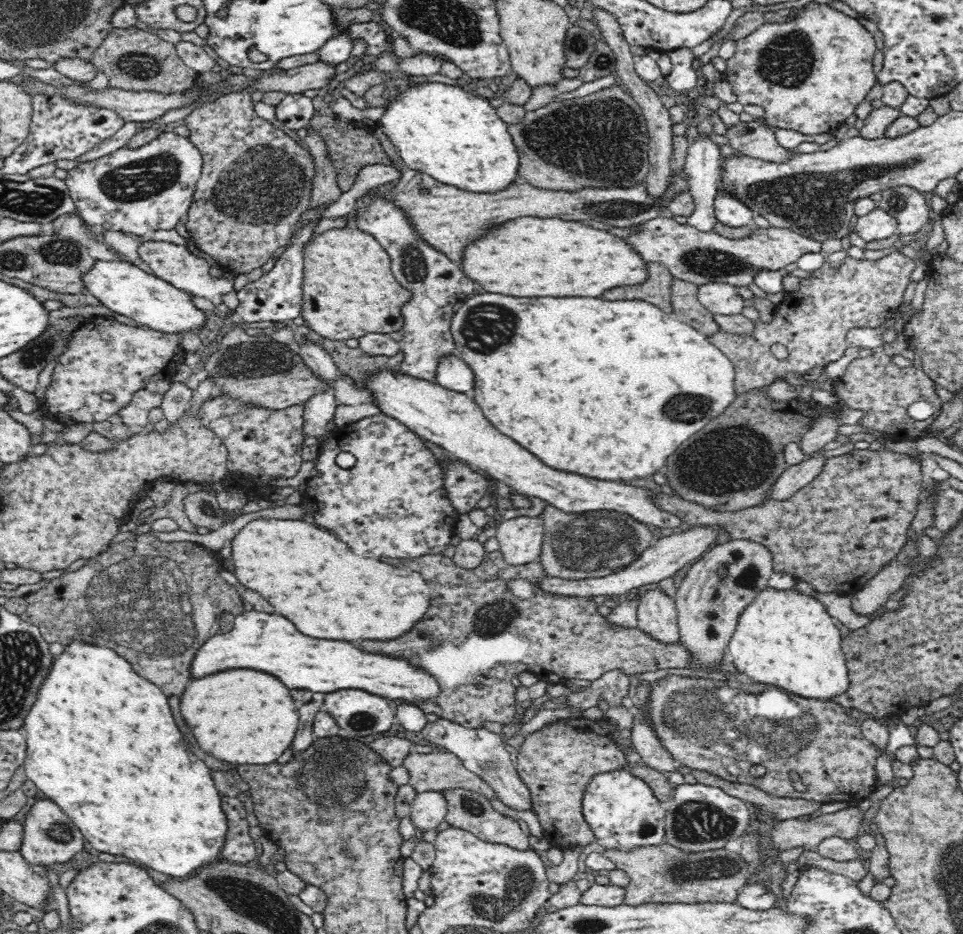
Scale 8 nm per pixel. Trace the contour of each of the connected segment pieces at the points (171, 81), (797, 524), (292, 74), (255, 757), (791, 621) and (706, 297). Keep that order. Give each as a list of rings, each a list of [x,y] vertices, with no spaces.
[[[136,27],[112,28],[102,44],[92,52],[91,64],[108,76],[112,87],[124,91],[182,94],[198,82],[198,74],[182,63],[175,45]]]
[[[882,447],[877,453],[869,449],[853,449],[847,454],[827,458],[820,474],[790,498],[766,501],[739,511],[714,511],[688,502],[676,494],[650,491],[648,497],[654,505],[675,514],[688,525],[719,524],[723,526],[723,532],[730,534],[730,538],[745,538],[770,548],[774,571],[790,573],[820,593],[854,595],[896,559],[908,542],[909,527],[919,508],[920,490],[924,482],[915,457]]]
[[[319,61],[278,72],[272,76],[262,76],[255,79],[254,91],[261,90],[263,93],[274,91],[283,94],[297,94],[314,89],[324,91],[335,84],[336,67]]]
[[[224,670],[220,674],[210,674],[208,678],[192,680],[182,694],[180,712],[196,736],[202,750],[218,760],[232,764],[270,764],[274,762],[292,742],[298,728],[298,710],[290,690],[272,674],[256,670]]]
[[[769,586],[758,592],[752,601],[740,612],[739,622],[726,650],[728,659],[741,672],[736,679],[737,682],[774,684],[798,696],[820,700],[830,700],[848,689],[850,680],[846,659],[842,653],[843,638],[840,637],[840,632],[833,622],[834,618],[828,614],[822,602],[794,588],[775,590]]]
[[[706,282],[698,286],[698,300],[713,314],[741,314],[744,299],[736,287],[724,282]]]

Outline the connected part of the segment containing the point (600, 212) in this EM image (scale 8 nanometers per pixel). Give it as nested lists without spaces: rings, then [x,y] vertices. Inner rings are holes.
[[[368,120],[363,125],[369,128],[381,141],[382,149],[390,158],[390,167],[400,171],[400,178],[391,185],[386,199],[394,201],[398,209],[404,209],[419,236],[430,246],[444,252],[450,260],[460,260],[464,256],[464,246],[468,246],[468,234],[470,240],[478,238],[490,224],[502,224],[518,217],[536,216],[540,218],[562,218],[562,220],[597,220],[610,226],[620,228],[640,225],[656,218],[657,216],[669,216],[670,202],[682,194],[689,192],[687,174],[670,172],[670,184],[662,197],[650,197],[647,193],[645,180],[634,186],[622,186],[622,188],[598,188],[586,186],[580,190],[548,190],[532,186],[530,183],[517,180],[516,182],[498,190],[498,192],[472,192],[462,190],[455,186],[444,184],[418,170],[409,169],[401,160],[396,147],[386,139],[382,129],[376,127],[375,121]]]

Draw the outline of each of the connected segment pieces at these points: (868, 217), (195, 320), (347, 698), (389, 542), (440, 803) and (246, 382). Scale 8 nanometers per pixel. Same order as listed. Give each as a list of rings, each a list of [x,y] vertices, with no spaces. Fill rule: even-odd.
[[[879,207],[864,216],[855,218],[853,225],[855,231],[866,242],[888,238],[888,236],[898,233],[896,219]]]
[[[94,260],[94,266],[90,266],[82,274],[82,283],[86,292],[94,295],[100,304],[112,312],[132,318],[140,327],[148,326],[166,333],[184,333],[196,330],[206,322],[204,314],[190,301],[188,293],[172,286],[172,283],[157,277],[151,271],[143,271],[124,260]]]
[[[338,690],[322,699],[341,730],[354,738],[386,732],[394,724],[393,704],[364,690]]]
[[[381,412],[351,425],[335,428],[320,444],[313,468],[315,477],[305,488],[304,499],[314,515],[315,524],[334,533],[356,554],[365,558],[378,559],[383,556],[407,561],[443,553],[450,545],[450,538],[455,534],[454,526],[461,514],[448,498],[444,486],[445,471],[424,439],[398,420]],[[340,452],[353,454],[355,464],[350,468],[338,466],[336,456]]]
[[[440,790],[419,792],[409,816],[418,832],[436,829],[447,815],[447,800]]]
[[[296,355],[289,359],[290,368],[286,369],[280,374],[272,374],[272,376],[258,376],[258,378],[244,378],[244,380],[238,380],[238,378],[218,378],[216,380],[215,395],[226,395],[232,399],[238,399],[242,405],[248,405],[248,407],[260,407],[270,410],[282,410],[289,406],[301,404],[304,400],[308,400],[310,396],[314,396],[316,392],[324,390],[324,383],[314,377],[314,373],[304,365],[302,358]]]

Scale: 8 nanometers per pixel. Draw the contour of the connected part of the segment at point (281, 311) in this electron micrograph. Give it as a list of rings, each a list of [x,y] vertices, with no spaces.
[[[330,205],[308,208],[304,211],[300,220],[296,222],[292,236],[280,258],[275,262],[272,270],[263,273],[258,280],[249,282],[236,291],[238,305],[234,310],[234,317],[247,323],[284,323],[300,316],[302,310],[302,266],[303,250],[306,242],[310,240],[314,230],[323,218],[324,211],[331,210]]]

